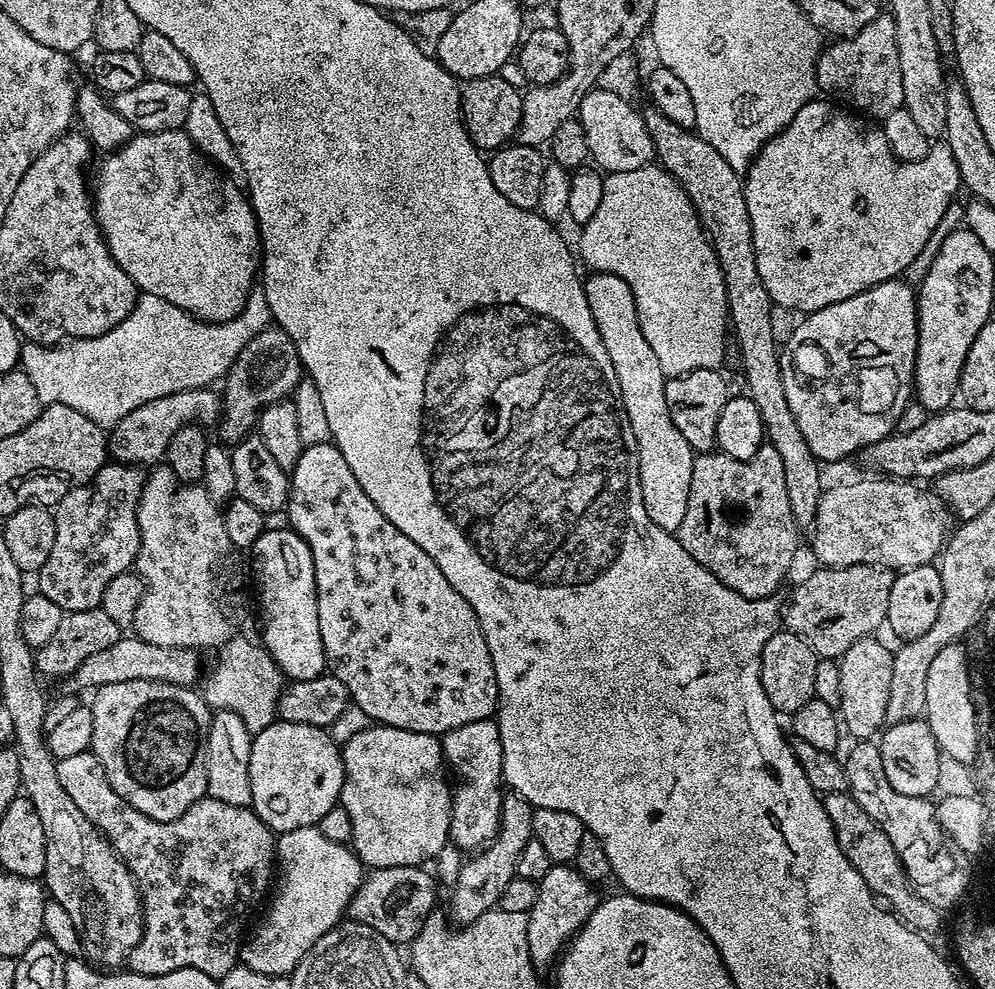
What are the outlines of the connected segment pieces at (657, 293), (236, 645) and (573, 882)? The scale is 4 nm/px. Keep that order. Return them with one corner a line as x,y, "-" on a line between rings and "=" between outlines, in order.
647,166
626,173
607,173
602,186
602,202
598,202
594,218
582,225
579,232
578,256
582,264
584,259
588,270
609,272
630,286
642,334
646,334
646,342
650,342
650,350
654,350
665,377
681,376
699,368
721,367
724,330
726,334
724,279
704,226
671,172
659,166
=
233,638
219,649
220,661
216,669
203,681
205,701
213,704
213,709
233,712
242,718
249,732
255,734
270,726
277,719
276,703
286,680
271,654
259,643
=
556,864
543,876
538,887
540,893
528,914
526,942
530,950
532,966
537,970
551,969
559,961
563,951
568,947
573,936
590,918
596,908
598,895
593,881
587,880
581,872
568,864

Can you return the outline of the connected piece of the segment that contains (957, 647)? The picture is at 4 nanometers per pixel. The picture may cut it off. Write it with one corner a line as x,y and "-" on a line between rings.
963,643
945,646
934,657
926,677
926,706
924,716
941,753
958,762
975,765
979,752
978,726
975,725
975,706
971,694
970,655

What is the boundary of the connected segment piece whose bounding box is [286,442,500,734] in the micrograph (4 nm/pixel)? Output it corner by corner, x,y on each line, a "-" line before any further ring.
335,443
310,444
305,447
304,453
300,455
290,473
287,512
289,520
287,523
292,531
297,532
308,543
310,554
314,558
318,625
321,630
322,646
325,647
327,671
344,683
353,705
364,711
376,724
389,724
402,730
433,734
443,734
458,726
466,726
466,722
487,720
497,711
500,691
496,685
494,662
490,658
486,638
480,629
478,614
474,614
470,602
462,598
462,594
458,594
458,590
454,590
450,582
446,582
446,574
442,574
442,570
434,566
434,558
430,558
430,554
426,554
426,550
422,550
418,542
406,538
406,534
402,534
402,530
398,530
398,526
394,526
394,522
390,522
390,518
386,518
382,510
378,510
378,506
370,502
366,490
358,486
358,478
354,478
354,470
346,466
346,458
342,458

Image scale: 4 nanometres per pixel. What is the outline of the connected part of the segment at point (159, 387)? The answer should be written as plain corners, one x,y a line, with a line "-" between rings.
253,287
248,294
244,308
234,318
213,322
197,320
189,312
183,312
174,302
166,302
166,298
158,298
158,294
140,292
136,298
134,310
116,328
106,334
70,340
55,346
46,344
25,343
20,350
19,367
30,378
34,390
38,390
41,405
61,404
78,410
78,414
86,414
95,424
111,426
117,424
130,410
138,410
146,402
154,402
154,398
166,398
166,394
174,394
191,388
207,388
223,381
230,366
238,358
238,354
264,328
273,323
272,311
266,302
263,287

